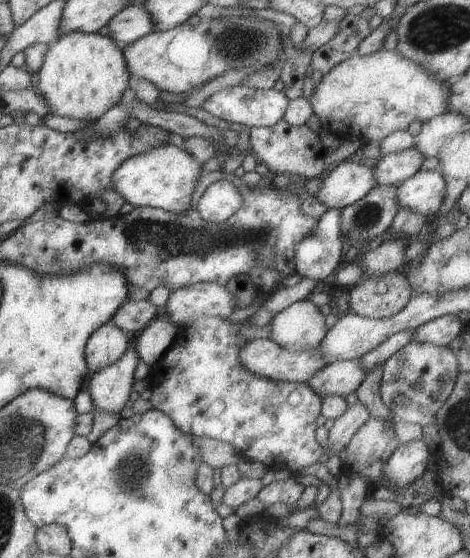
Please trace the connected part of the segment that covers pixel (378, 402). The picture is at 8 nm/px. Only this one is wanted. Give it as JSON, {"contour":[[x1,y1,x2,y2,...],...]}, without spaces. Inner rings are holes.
{"contour":[[382,366,372,368,364,377,362,384,356,389,359,401,368,408,370,416,384,420,384,422,396,422,390,409,380,398,380,384,382,380]]}

